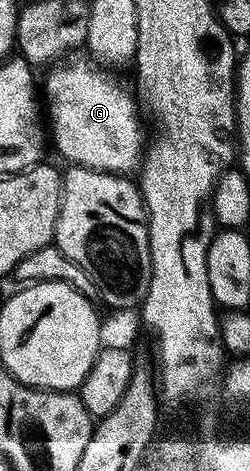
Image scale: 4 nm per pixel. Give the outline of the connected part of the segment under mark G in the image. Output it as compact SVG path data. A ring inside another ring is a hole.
M74 57L72 60L62 61L60 64L52 67L48 71L49 74L45 78L45 90L43 86L43 98L49 101L49 114L47 110L47 118L53 121L53 138L51 134L51 142L57 145L57 150L62 154L63 157L66 158L66 163L72 164L74 166L86 166L87 168L91 168L92 170L106 170L108 174L119 174L122 176L128 175L130 172L128 170L136 171L138 167L140 167L143 161L143 151L147 146L147 134L145 138L145 134L141 131L141 122L137 119L137 110L139 111L139 102L135 97L134 91L132 89L129 90L124 86L123 83L120 82L119 79L115 78L108 69L102 68L96 61L90 60L88 57L85 58L77 58Z

